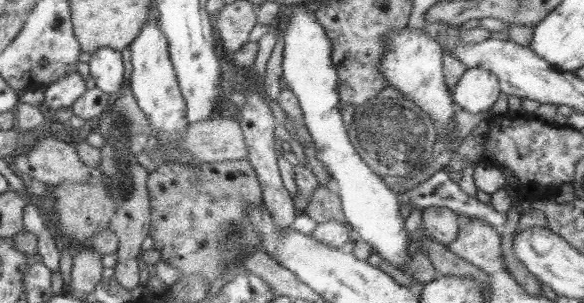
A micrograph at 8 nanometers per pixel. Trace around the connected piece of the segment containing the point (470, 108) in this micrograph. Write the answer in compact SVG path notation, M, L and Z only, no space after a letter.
M467 68L453 88L458 107L470 114L482 114L490 109L501 93L499 80L486 69Z

